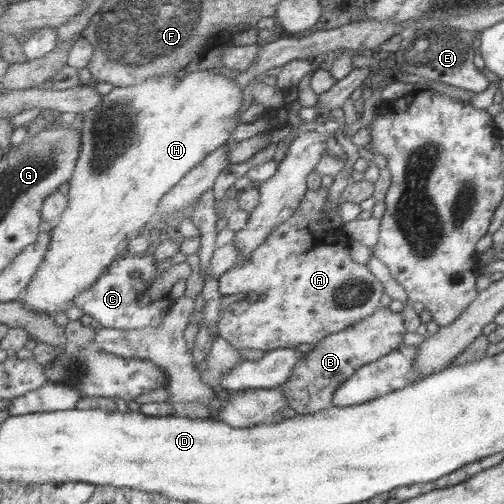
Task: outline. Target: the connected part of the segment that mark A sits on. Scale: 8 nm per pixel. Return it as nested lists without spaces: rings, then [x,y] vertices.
[[[321,187],[318,190],[308,190],[308,194],[304,197],[304,201],[301,202],[301,205],[297,208],[296,214],[291,220],[279,225],[272,233],[272,236],[266,242],[263,242],[249,259],[245,260],[245,262],[241,262],[241,264],[236,264],[219,279],[220,290],[223,295],[239,294],[239,292],[241,292],[241,294],[243,294],[243,292],[257,292],[261,296],[255,302],[249,302],[249,300],[245,299],[238,300],[225,307],[223,310],[222,318],[218,324],[221,330],[221,337],[227,339],[227,341],[237,347],[237,349],[243,350],[243,348],[247,348],[251,350],[253,355],[259,355],[280,348],[297,348],[299,344],[315,344],[315,342],[318,343],[321,339],[333,333],[341,332],[342,330],[361,323],[365,318],[371,318],[372,315],[381,308],[381,298],[386,294],[386,288],[383,282],[381,282],[381,279],[367,267],[367,264],[359,264],[359,262],[355,262],[355,260],[351,258],[353,240],[347,236],[347,233],[331,229],[331,227],[329,227],[329,229],[325,227],[326,220],[323,219],[330,219],[330,213],[332,212],[332,210],[326,210],[329,200],[330,188]]]

